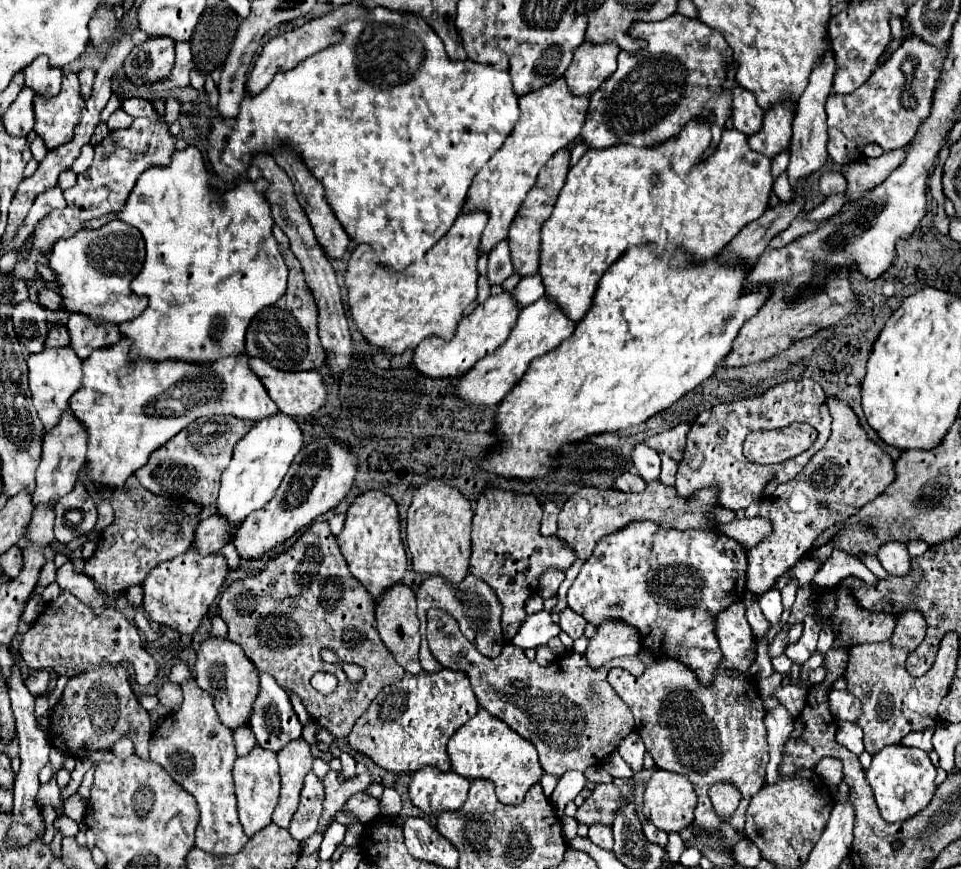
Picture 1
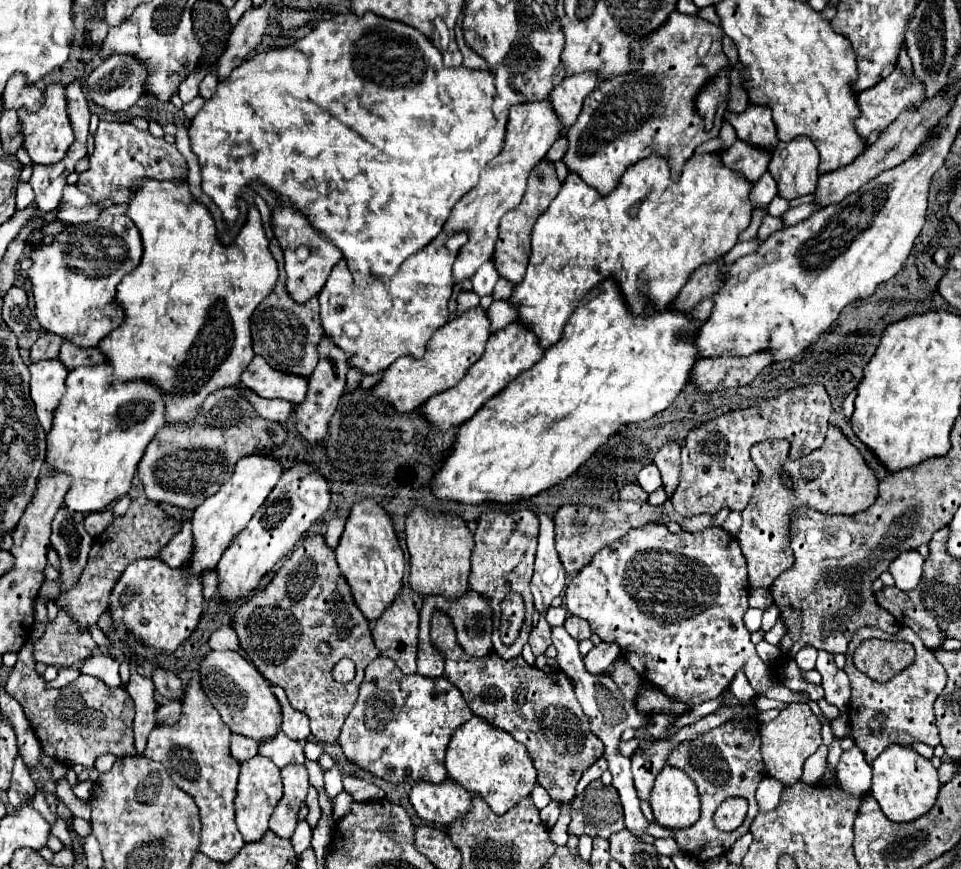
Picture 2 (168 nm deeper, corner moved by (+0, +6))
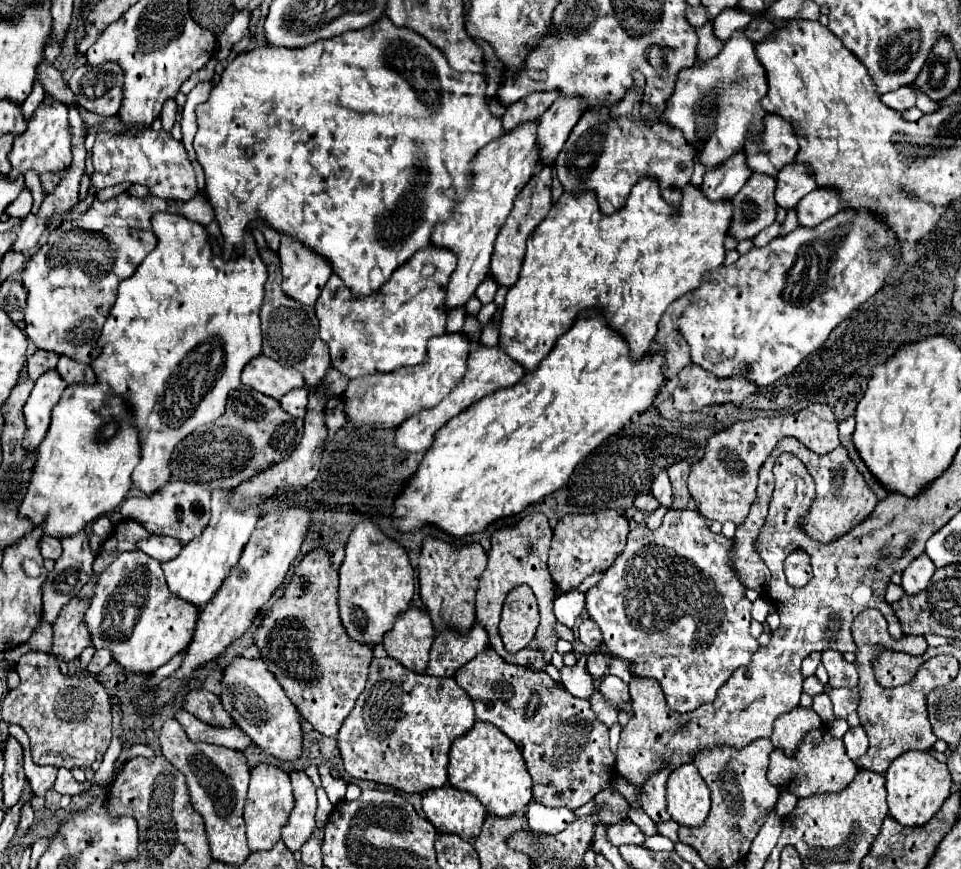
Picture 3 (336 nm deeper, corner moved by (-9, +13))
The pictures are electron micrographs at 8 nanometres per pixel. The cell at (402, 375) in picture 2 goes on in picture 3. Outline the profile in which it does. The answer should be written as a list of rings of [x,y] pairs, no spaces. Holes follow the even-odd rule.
[[[454,332],[428,340],[428,354],[422,364],[402,366],[392,372],[376,372],[356,380],[350,380],[344,392],[344,410],[354,424],[376,424],[380,428],[394,428],[406,422],[420,408],[432,408],[442,402],[444,396],[460,384],[468,370],[468,352],[472,338],[468,334]]]

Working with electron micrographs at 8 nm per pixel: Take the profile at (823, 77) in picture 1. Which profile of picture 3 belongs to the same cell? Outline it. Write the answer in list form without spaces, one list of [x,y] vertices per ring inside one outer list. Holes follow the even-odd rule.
[[[788,164],[776,176],[776,202],[786,210],[796,208],[796,204],[814,188],[816,180],[806,164]]]

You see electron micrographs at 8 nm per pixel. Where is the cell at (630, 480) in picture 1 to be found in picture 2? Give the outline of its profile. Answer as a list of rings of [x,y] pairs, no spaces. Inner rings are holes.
[[[629,483],[623,487],[623,491],[619,493],[619,499],[623,501],[637,501],[637,503],[645,503],[647,501],[647,493],[643,493],[643,489],[637,483]]]

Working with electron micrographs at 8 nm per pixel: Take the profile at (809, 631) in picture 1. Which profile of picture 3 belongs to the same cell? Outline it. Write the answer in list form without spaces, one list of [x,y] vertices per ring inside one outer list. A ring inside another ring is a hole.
[[[812,652],[810,656],[806,656],[804,662],[802,662],[802,676],[806,678],[806,676],[814,674],[816,668],[818,668],[818,664],[820,664],[820,652]]]

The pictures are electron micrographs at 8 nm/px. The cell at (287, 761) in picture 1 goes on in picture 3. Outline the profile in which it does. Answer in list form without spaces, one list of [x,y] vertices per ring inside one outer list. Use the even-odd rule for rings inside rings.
[[[296,770],[290,774],[292,778],[292,788],[294,788],[294,808],[290,812],[288,822],[282,828],[282,840],[284,844],[296,852],[312,834],[316,822],[316,786],[312,784],[312,780]]]

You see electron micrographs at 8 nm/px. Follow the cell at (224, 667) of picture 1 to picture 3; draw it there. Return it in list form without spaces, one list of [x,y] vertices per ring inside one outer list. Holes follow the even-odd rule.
[[[236,656],[222,672],[220,700],[232,720],[252,738],[256,746],[280,760],[296,760],[302,750],[300,714],[284,694],[278,680],[260,658]]]

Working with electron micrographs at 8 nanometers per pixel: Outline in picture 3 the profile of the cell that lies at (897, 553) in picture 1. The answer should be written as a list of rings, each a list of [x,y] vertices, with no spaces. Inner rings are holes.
[[[920,554],[918,558],[914,558],[914,562],[902,572],[902,588],[908,594],[916,594],[920,590],[924,590],[934,574],[936,566],[932,566],[932,560],[928,558],[928,554]]]

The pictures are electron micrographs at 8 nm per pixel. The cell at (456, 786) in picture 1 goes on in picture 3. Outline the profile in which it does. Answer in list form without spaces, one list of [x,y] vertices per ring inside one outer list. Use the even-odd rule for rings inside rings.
[[[450,784],[422,794],[422,810],[438,832],[460,834],[464,840],[480,834],[486,808],[470,792],[462,792]]]

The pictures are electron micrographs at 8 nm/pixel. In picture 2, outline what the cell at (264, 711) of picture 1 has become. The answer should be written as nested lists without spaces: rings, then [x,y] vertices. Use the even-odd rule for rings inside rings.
[[[277,733],[273,739],[263,741],[259,745],[259,753],[263,757],[269,757],[281,769],[281,767],[291,765],[291,763],[303,765],[305,763],[303,747],[305,747],[305,743],[293,741],[285,733]]]

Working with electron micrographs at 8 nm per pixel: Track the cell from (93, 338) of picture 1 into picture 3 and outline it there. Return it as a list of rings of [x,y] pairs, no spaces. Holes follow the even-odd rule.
[[[60,356],[60,362],[56,368],[60,370],[60,374],[64,374],[64,380],[68,384],[72,384],[72,382],[92,382],[94,384],[96,382],[96,374],[90,364],[82,364],[72,358]]]

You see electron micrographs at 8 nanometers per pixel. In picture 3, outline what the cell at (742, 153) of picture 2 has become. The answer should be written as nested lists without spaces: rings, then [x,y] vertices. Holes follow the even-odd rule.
[[[740,150],[704,174],[702,190],[708,198],[730,198],[738,194],[750,176],[752,168],[746,164],[746,152]]]

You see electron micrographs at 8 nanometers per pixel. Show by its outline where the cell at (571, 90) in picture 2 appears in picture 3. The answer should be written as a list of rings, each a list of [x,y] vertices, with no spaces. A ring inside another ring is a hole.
[[[560,96],[542,116],[538,126],[540,140],[540,158],[544,164],[552,166],[564,142],[568,140],[572,128],[584,114],[584,98],[582,96]]]

